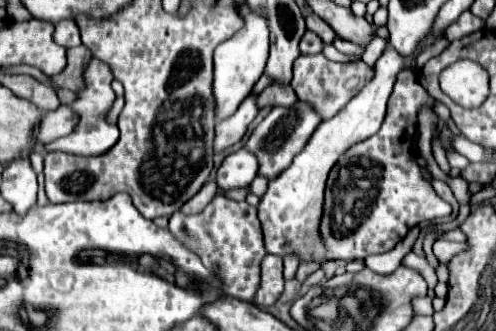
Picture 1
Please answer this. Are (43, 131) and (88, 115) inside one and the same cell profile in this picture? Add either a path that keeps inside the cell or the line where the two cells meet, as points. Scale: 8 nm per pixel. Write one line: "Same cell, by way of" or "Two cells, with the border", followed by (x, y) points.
Two cells, with the border (43, 146), (61, 137), (70, 135), (76, 129), (76, 124), (79, 124), (79, 116), (76, 114), (72, 104)

